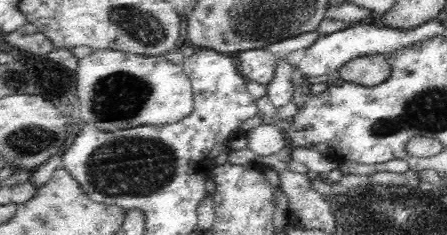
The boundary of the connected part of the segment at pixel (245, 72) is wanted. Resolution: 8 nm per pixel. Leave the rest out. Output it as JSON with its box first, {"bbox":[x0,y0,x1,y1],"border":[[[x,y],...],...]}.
{"bbox":[239,49,280,85],"border":[[[265,49],[249,50],[239,54],[239,72],[247,82],[267,85],[273,79],[280,60]]]}

